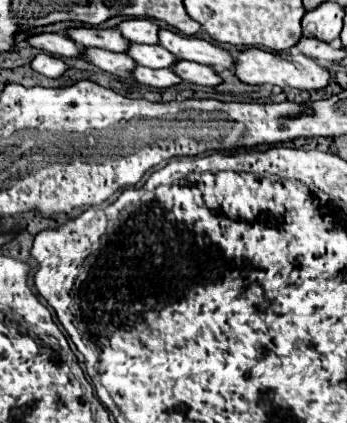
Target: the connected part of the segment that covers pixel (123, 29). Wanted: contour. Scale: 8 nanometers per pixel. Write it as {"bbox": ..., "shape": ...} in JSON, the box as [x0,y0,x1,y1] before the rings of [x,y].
{"bbox":[117,18,159,44],"shape":[[[129,18],[117,26],[123,38],[139,44],[157,44],[157,28],[159,26],[149,18]]]}

